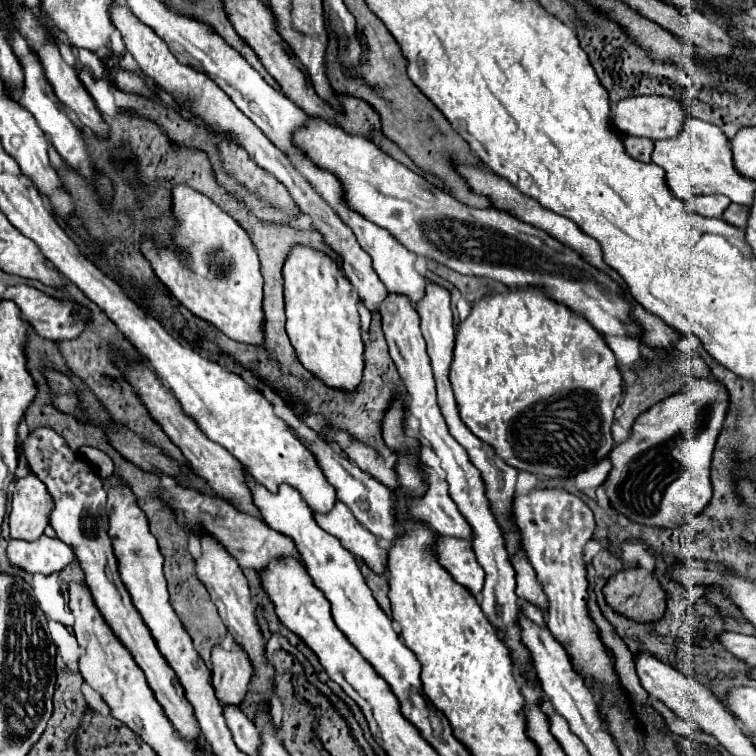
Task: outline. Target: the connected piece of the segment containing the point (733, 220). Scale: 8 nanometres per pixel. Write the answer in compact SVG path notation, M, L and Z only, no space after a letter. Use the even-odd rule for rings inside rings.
M730 204L722 216L724 220L728 220L730 224L738 226L738 228L744 228L748 224L748 206L742 206L742 204Z

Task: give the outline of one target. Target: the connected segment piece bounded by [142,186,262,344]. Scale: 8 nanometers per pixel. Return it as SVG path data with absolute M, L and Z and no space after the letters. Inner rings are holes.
M176 186L174 192L174 214L178 218L178 226L174 228L174 242L168 248L156 248L150 240L142 242L144 256L152 262L152 268L156 276L164 282L164 286L170 290L172 296L178 298L182 306L186 306L194 316L212 322L216 328L220 328L228 338L244 344L260 344L262 340L262 274L260 274L260 260L254 242L250 240L248 232L216 202L212 202L208 196L200 194L198 190L190 186ZM176 246L184 248L192 264L184 264L178 254Z

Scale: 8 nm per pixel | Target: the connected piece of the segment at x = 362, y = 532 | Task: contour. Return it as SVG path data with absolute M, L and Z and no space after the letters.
M336 502L334 510L328 516L314 516L318 526L340 538L344 548L348 548L358 560L364 560L372 570L384 572L386 570L386 558L388 552L378 548L376 536L368 532L350 512L344 508L344 504Z

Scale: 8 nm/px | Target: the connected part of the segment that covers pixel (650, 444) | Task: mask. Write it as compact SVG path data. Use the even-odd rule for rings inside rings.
M694 378L678 394L636 418L630 438L614 446L608 456L612 470L604 490L620 514L638 524L676 528L704 510L712 498L710 462L728 404L728 390L722 382Z

